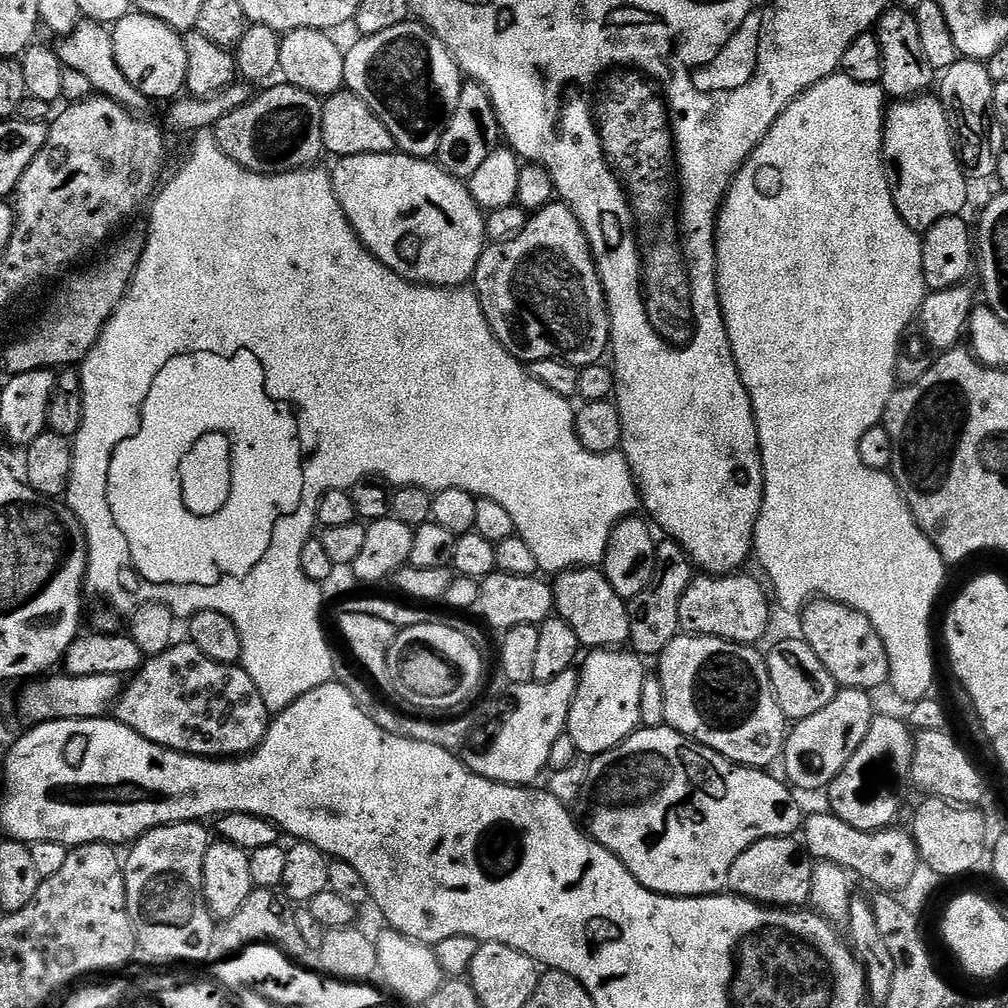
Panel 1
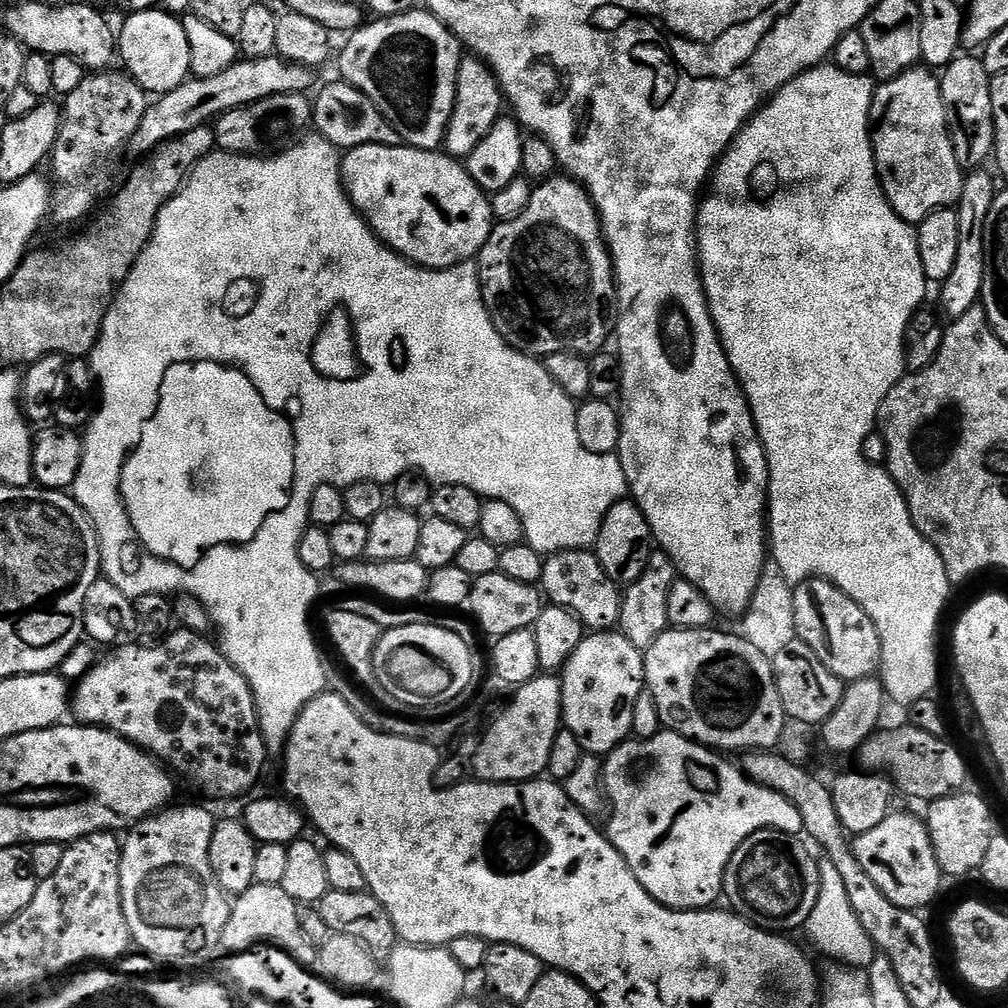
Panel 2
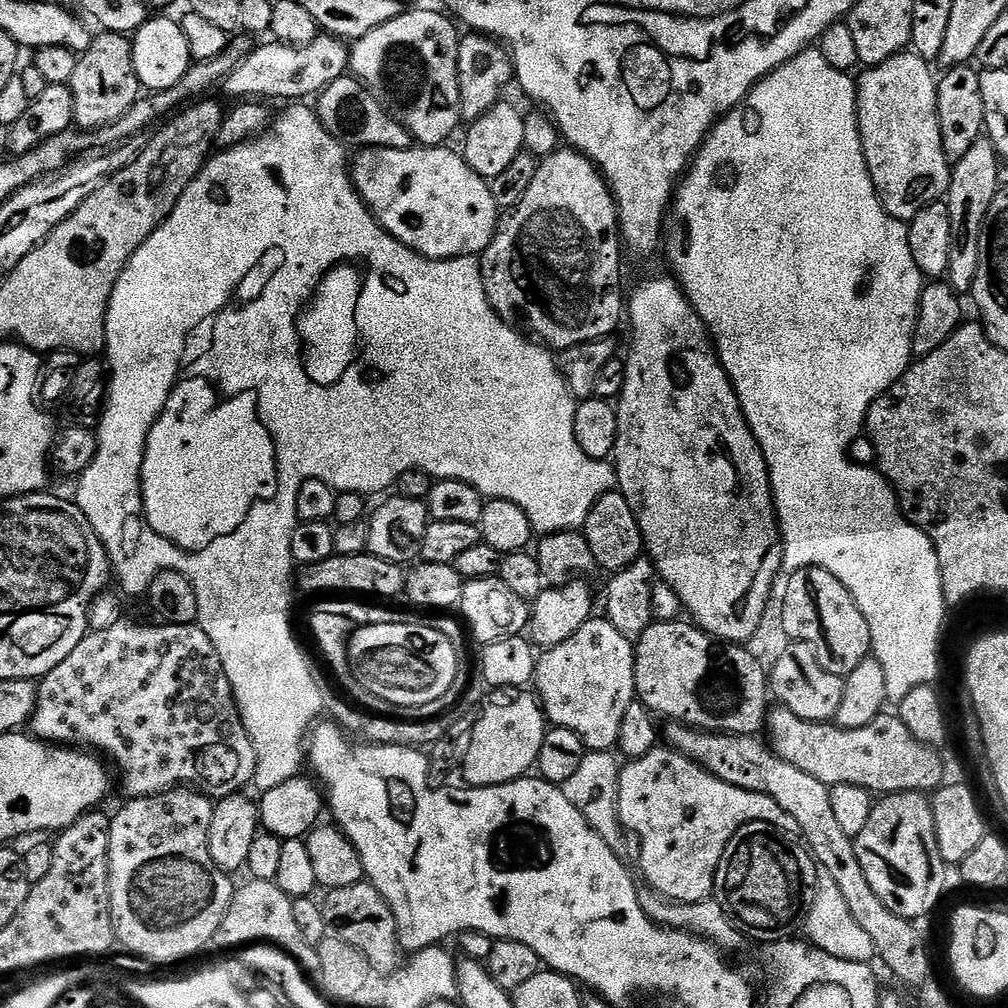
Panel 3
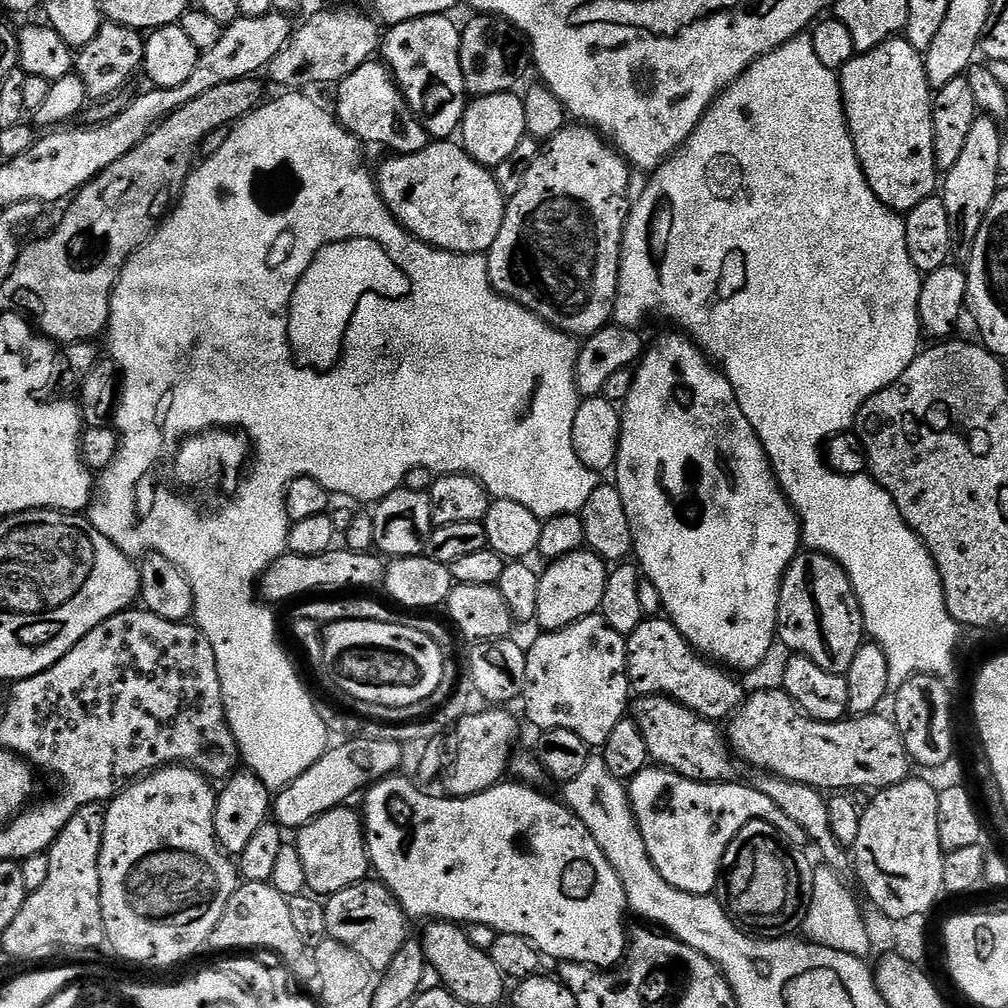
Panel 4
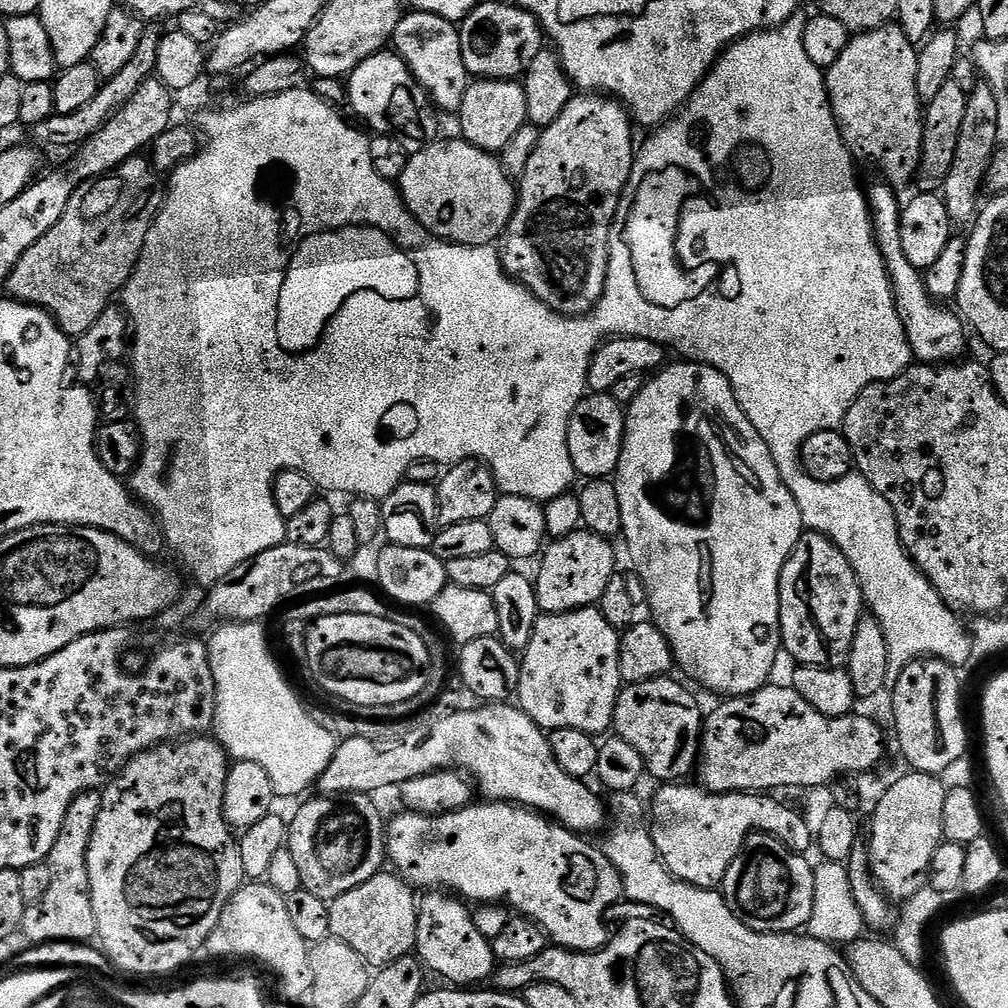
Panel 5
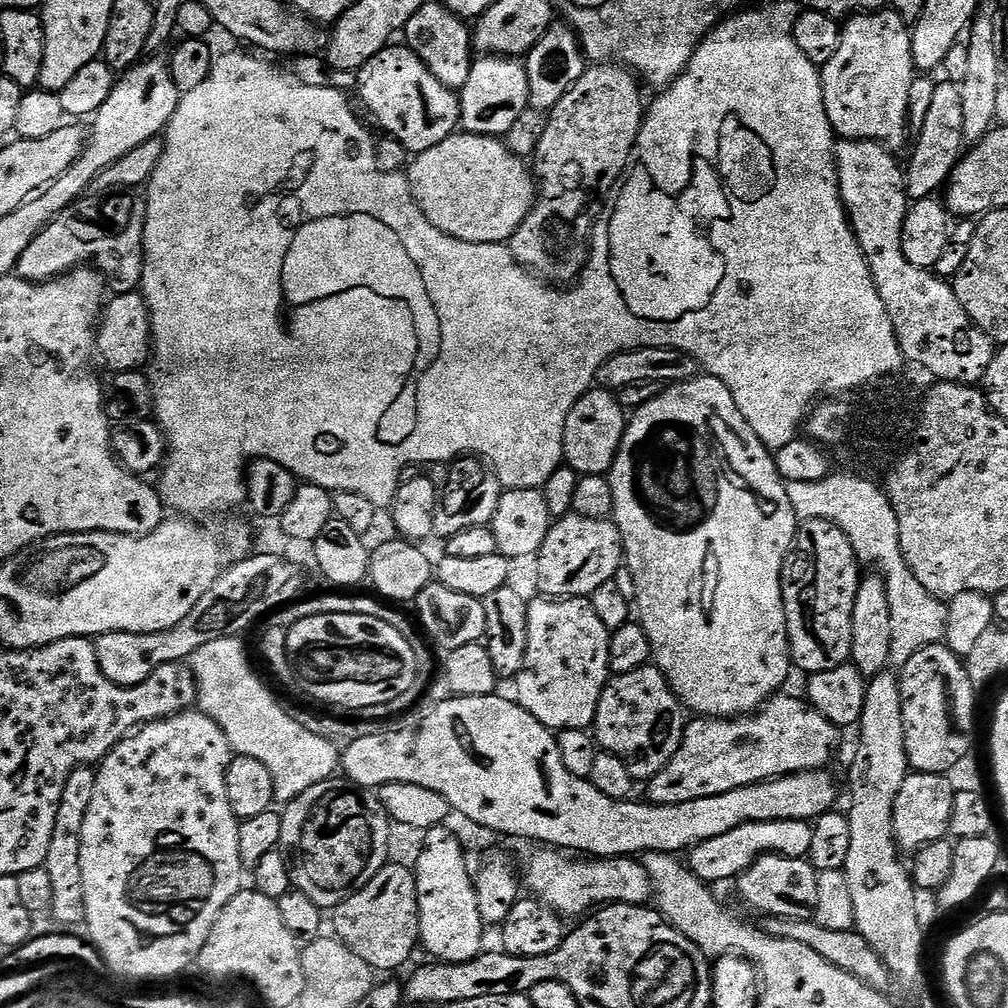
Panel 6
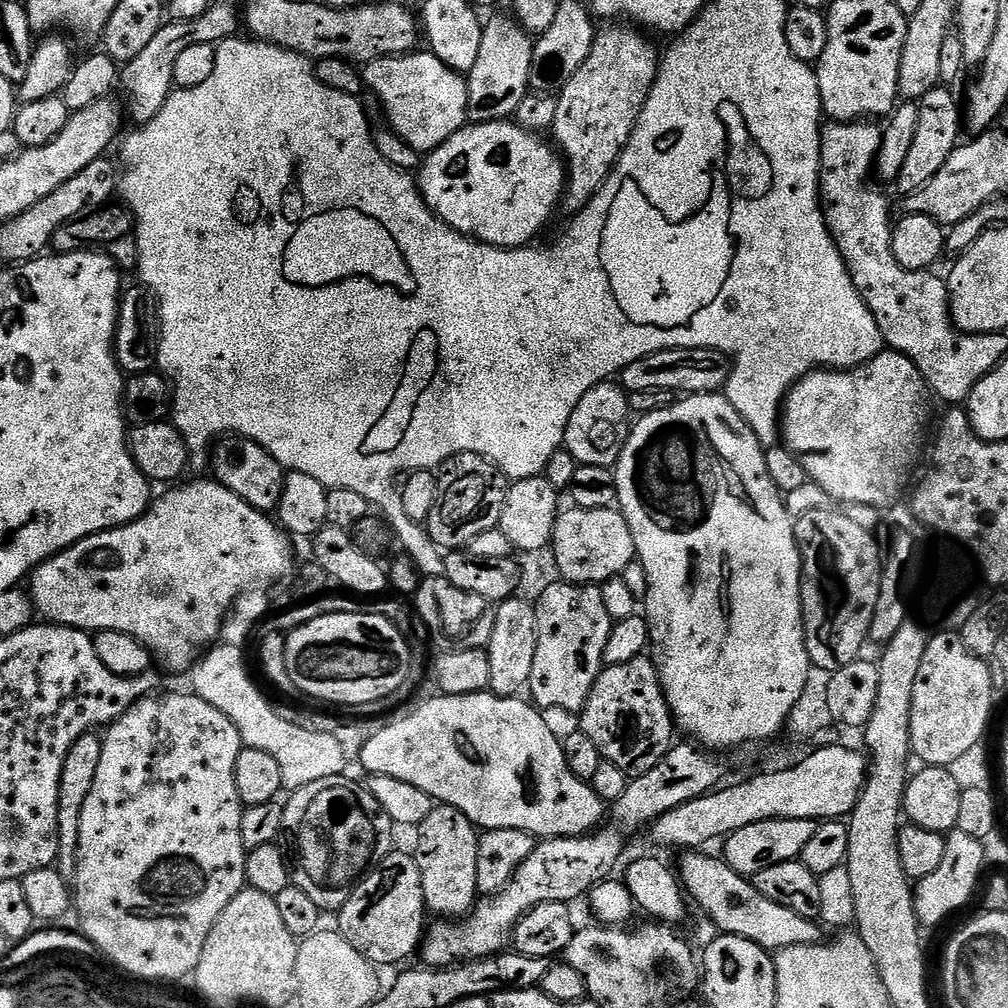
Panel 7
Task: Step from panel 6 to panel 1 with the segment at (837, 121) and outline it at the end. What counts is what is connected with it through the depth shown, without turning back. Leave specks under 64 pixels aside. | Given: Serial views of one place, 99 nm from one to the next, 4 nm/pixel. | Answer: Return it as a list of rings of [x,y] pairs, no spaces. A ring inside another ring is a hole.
[[[921,94],[911,98],[900,98],[895,101],[896,104],[887,109],[884,118],[884,169],[888,175],[888,185],[892,191],[892,197],[894,198],[894,206],[898,210],[898,214],[906,222],[906,226],[910,226],[915,232],[921,234],[928,232],[934,226],[934,222],[938,222],[942,218],[947,216],[959,216],[965,210],[964,207],[968,204],[968,187],[970,187],[970,181],[967,176],[964,175],[964,167],[960,164],[960,158],[956,154],[956,146],[952,143],[952,131],[948,125],[948,119],[946,118],[946,110],[942,106],[942,102],[939,98],[932,94]]]

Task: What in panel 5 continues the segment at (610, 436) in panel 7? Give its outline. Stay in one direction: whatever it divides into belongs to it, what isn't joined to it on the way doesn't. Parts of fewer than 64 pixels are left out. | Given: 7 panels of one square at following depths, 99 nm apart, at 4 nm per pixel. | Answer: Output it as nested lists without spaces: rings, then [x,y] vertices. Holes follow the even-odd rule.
[[[588,394],[577,404],[568,423],[570,462],[577,477],[608,478],[615,473],[624,445],[625,415],[625,409],[611,394]]]

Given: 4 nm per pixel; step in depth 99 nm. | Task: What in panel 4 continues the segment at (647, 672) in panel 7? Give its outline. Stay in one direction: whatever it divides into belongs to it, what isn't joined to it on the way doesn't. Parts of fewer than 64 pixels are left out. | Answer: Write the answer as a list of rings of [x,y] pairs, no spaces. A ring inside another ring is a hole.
[[[642,696],[635,701],[634,719],[646,738],[649,757],[659,767],[677,772],[682,778],[690,778],[699,784],[730,784],[741,779],[745,765],[734,758],[715,723],[705,720],[684,704],[669,696]]]

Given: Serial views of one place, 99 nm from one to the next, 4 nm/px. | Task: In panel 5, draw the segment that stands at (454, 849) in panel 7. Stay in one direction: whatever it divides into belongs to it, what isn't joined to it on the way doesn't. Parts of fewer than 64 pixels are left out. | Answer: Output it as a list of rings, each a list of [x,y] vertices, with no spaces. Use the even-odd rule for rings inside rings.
[[[440,890],[425,891],[418,900],[415,955],[425,969],[428,967],[434,975],[444,979],[441,981],[452,986],[483,985],[480,984],[483,980],[493,979],[498,967],[492,942],[478,934],[472,914],[473,909],[463,899]]]

